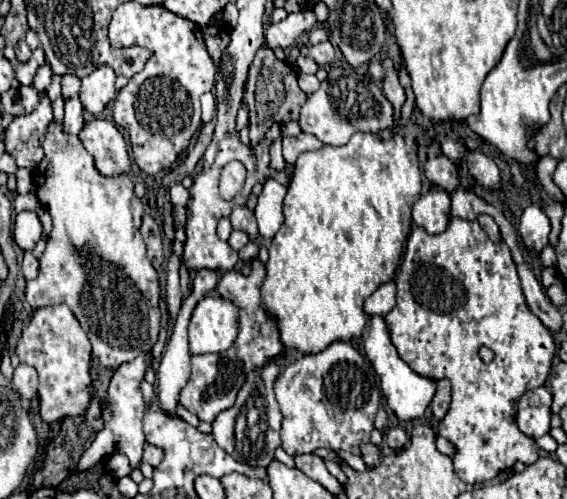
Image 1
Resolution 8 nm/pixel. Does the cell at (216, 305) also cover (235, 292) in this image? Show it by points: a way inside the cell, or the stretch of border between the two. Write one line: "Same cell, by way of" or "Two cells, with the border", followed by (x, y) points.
Two cells, with the border (191, 355), (226, 352), (238, 337), (239, 308), (216, 292)

